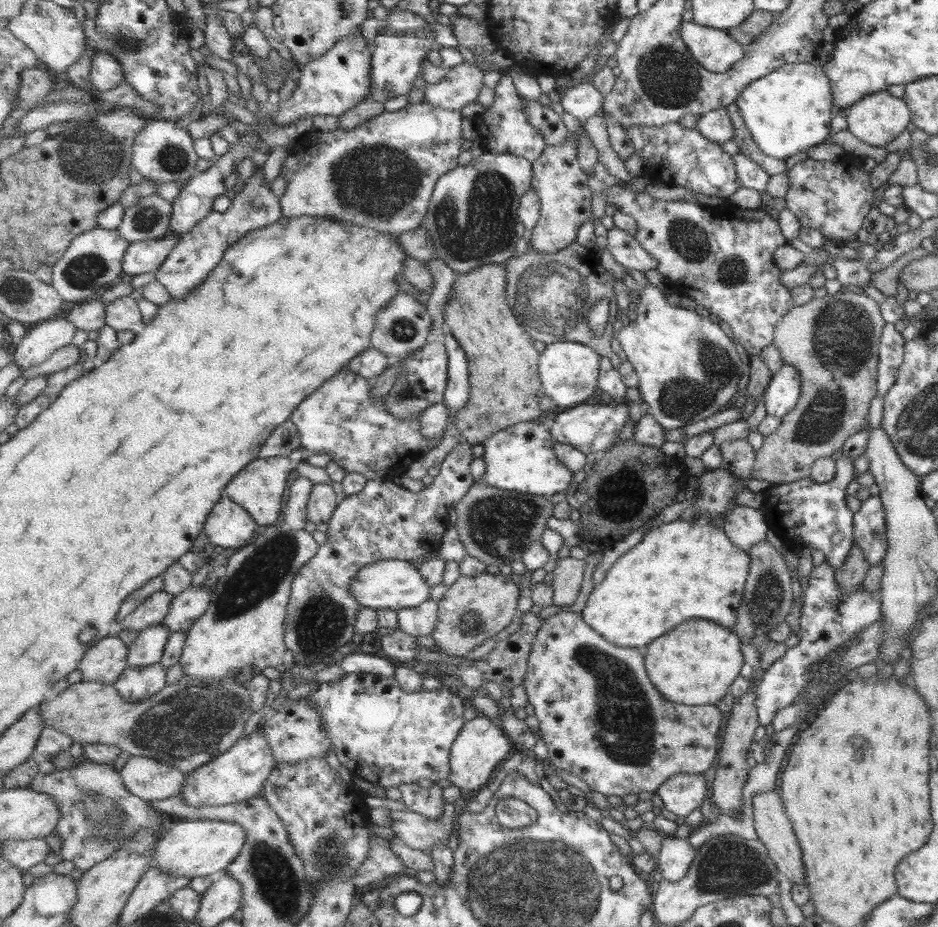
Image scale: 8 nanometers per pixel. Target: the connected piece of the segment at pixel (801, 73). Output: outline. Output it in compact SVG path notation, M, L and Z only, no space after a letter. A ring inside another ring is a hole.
M805 63L784 64L750 83L735 102L752 140L764 154L780 160L824 141L834 116L830 80L821 67Z

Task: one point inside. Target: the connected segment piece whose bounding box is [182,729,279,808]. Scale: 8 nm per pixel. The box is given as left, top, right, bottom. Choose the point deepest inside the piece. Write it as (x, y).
(240, 774)

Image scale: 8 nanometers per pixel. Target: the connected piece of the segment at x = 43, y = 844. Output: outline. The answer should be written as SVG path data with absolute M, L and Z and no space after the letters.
M32 839L6 841L1 844L1 850L14 866L28 872L33 866L45 862L52 848L45 839Z

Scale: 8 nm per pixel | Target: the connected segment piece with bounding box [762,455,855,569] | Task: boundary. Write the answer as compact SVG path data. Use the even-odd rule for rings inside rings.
M843 455L836 457L836 476L830 481L819 483L808 482L805 479L796 480L788 484L770 484L763 491L764 514L769 529L774 531L775 537L782 539L782 543L790 546L792 550L800 552L810 546L813 551L818 550L824 554L825 561L834 569L844 564L846 556L852 550L853 538L853 512L846 505L846 487L853 476L852 459Z

